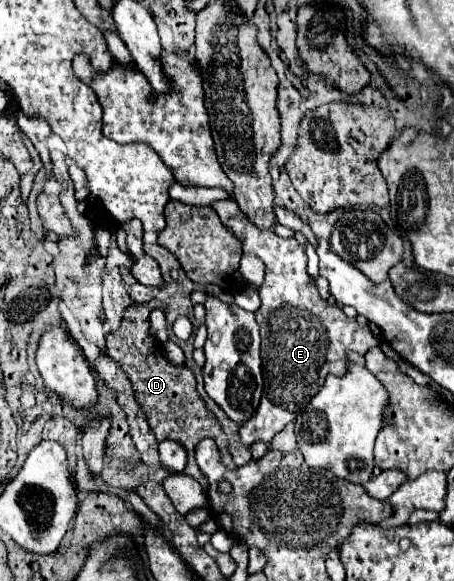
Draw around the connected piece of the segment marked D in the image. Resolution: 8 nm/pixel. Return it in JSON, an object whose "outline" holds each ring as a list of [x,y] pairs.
{"outline":[[[150,299],[144,303],[132,303],[122,317],[120,329],[114,333],[106,333],[106,351],[110,355],[110,359],[114,359],[126,373],[126,377],[132,383],[134,389],[134,397],[140,405],[140,409],[146,415],[146,421],[150,425],[150,429],[154,431],[158,441],[164,439],[174,439],[178,443],[182,443],[186,447],[188,453],[188,465],[184,469],[186,475],[194,477],[204,489],[206,489],[206,477],[198,471],[196,467],[196,459],[194,459],[194,447],[200,439],[204,437],[212,437],[220,451],[222,457],[226,457],[226,467],[234,469],[234,461],[232,455],[228,451],[228,437],[222,431],[216,415],[206,407],[206,403],[202,401],[202,397],[196,391],[196,379],[192,375],[192,371],[188,367],[176,367],[172,365],[166,357],[162,347],[156,343],[156,339],[152,341],[150,333],[148,333],[148,313],[152,309],[160,309],[160,311],[168,311],[166,309],[166,301],[160,299]]]}

